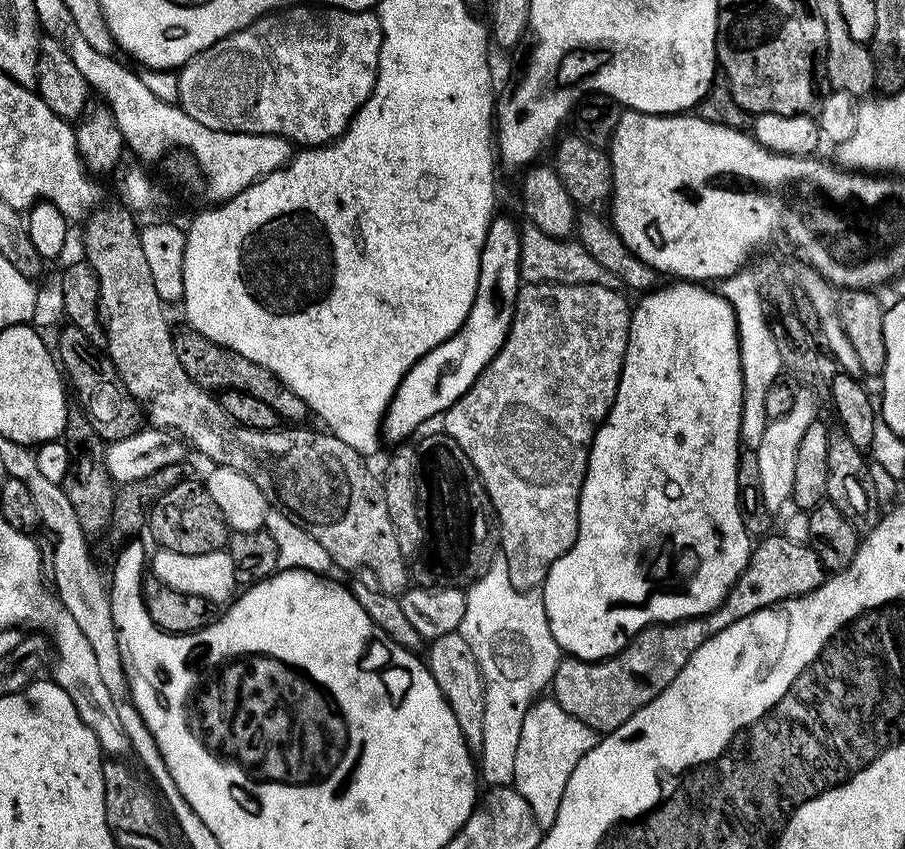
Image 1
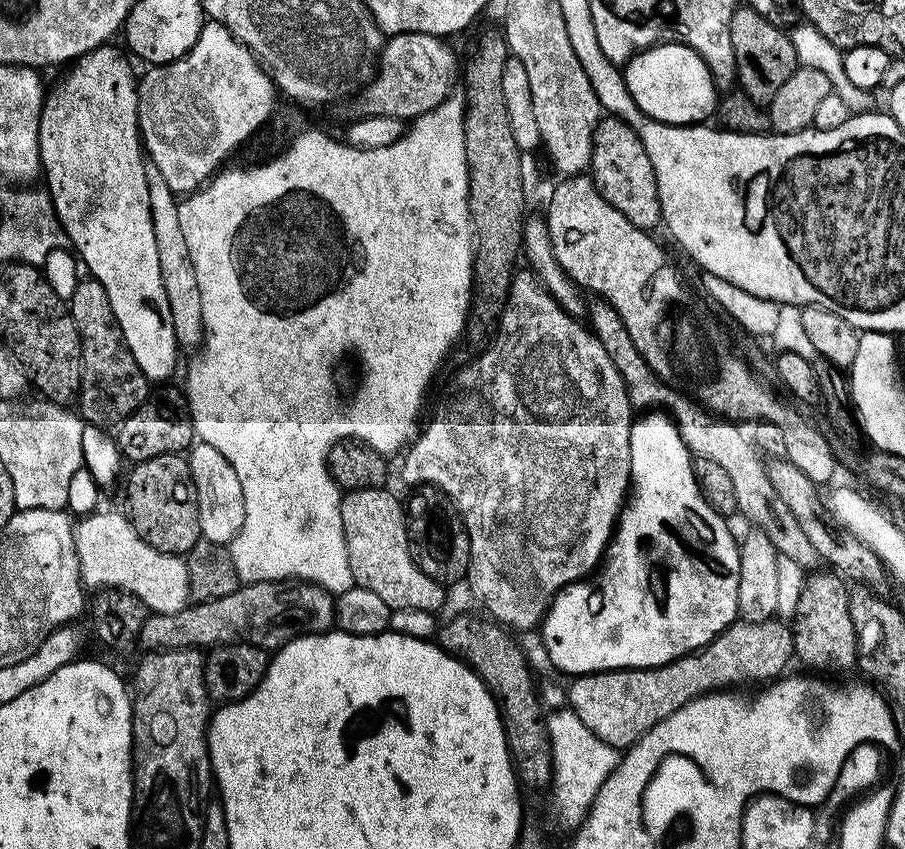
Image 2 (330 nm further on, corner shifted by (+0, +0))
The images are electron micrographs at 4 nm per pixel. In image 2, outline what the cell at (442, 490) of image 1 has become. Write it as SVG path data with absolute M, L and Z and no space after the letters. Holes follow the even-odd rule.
M420 486L406 500L406 535L414 562L430 577L445 586L465 579L470 562L470 538L456 508L444 493L431 486Z

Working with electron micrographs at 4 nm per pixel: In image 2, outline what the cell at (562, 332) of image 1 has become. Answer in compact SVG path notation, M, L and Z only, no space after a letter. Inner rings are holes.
M517 271L513 275L507 301L498 317L500 333L497 334L496 341L453 378L444 405L437 410L436 417L429 422L425 430L423 427L403 453L404 465L400 468L400 476L406 483L412 484L411 486L436 488L460 510L470 538L470 562L466 584L469 584L473 596L485 606L485 613L489 617L515 631L532 627L535 629L543 621L553 597L567 584L575 584L577 580L585 579L601 563L630 492L630 434L634 423L634 409L630 398L627 397L627 384L622 380L622 374L618 374L618 366L610 362L610 354L606 354L596 333L585 325L584 329L580 325L581 321L569 314L545 290L543 284L536 279L535 272L523 271ZM570 457L576 458L576 465L570 464Z

